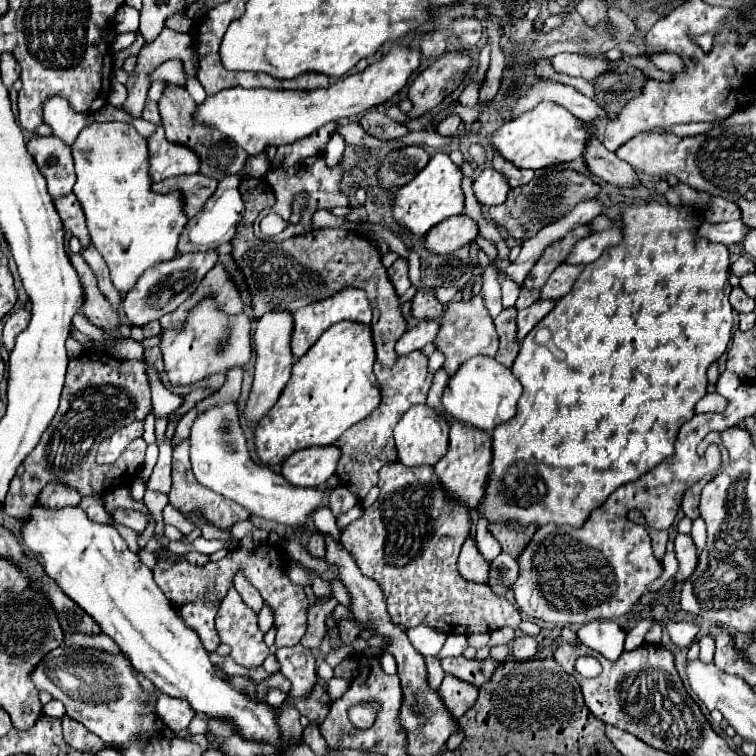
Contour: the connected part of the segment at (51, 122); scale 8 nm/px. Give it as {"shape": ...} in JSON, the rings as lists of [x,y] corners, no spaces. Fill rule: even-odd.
{"shape":[[[51,95],[43,103],[43,123],[51,127],[53,135],[63,139],[67,145],[73,145],[77,139],[79,131],[87,125],[93,123],[93,115],[83,115],[77,113],[67,99],[61,95]]]}

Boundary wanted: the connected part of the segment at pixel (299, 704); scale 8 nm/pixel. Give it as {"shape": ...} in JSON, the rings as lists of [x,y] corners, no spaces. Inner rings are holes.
{"shape":[[[315,685],[311,697],[303,697],[303,699],[295,699],[295,707],[301,711],[301,715],[305,715],[313,725],[321,725],[321,721],[327,717],[329,707],[331,707],[331,699],[327,695],[327,691],[321,685]]]}

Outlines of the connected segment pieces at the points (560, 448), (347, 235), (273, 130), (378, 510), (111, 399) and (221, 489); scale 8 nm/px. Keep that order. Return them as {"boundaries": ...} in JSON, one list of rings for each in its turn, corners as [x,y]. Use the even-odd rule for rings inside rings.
{"boundaries":[[[[657,201],[657,203],[637,205],[635,209],[633,209],[633,207],[627,207],[627,209],[621,213],[621,221],[623,221],[623,227],[621,227],[623,241],[621,241],[619,245],[615,245],[615,247],[609,247],[597,261],[593,261],[591,265],[587,265],[587,267],[581,271],[581,275],[577,277],[573,289],[571,289],[567,295],[563,295],[561,299],[557,299],[557,305],[553,307],[553,311],[547,313],[547,317],[543,317],[543,321],[539,321],[539,325],[535,325],[535,329],[531,329],[531,333],[529,333],[529,335],[523,339],[523,343],[521,343],[519,355],[517,355],[517,359],[515,359],[515,363],[513,363],[511,369],[513,369],[513,373],[517,375],[517,379],[519,379],[521,385],[523,385],[523,395],[521,395],[519,405],[517,405],[517,415],[515,415],[511,421],[499,425],[499,427],[495,429],[495,433],[493,433],[491,477],[489,477],[489,481],[487,481],[485,495],[483,495],[483,501],[481,501],[481,505],[479,505],[479,511],[481,511],[481,515],[483,515],[487,521],[509,521],[509,519],[515,519],[515,521],[519,521],[523,527],[529,525],[529,523],[537,523],[537,525],[555,523],[555,525],[581,527],[583,521],[587,521],[589,513],[591,513],[595,507],[599,507],[601,503],[605,503],[605,499],[607,499],[617,487],[621,487],[621,485],[625,485],[625,483],[629,483],[629,481],[635,481],[635,479],[641,477],[643,473],[651,471],[657,463],[661,463],[663,459],[671,457],[671,453],[673,453],[673,443],[675,443],[675,433],[679,431],[679,427],[681,427],[683,423],[687,423],[687,421],[695,415],[695,405],[697,405],[697,401],[699,401],[701,397],[705,397],[705,393],[707,393],[707,369],[709,369],[709,365],[715,363],[715,361],[725,353],[725,349],[727,349],[727,345],[729,345],[731,327],[733,327],[733,309],[731,309],[731,305],[729,305],[729,295],[727,295],[727,293],[731,291],[731,285],[729,285],[729,265],[731,265],[731,261],[729,261],[729,249],[727,249],[723,243],[711,243],[711,241],[707,241],[705,237],[697,237],[697,235],[695,235],[693,225],[695,225],[695,221],[701,225],[701,211],[695,209],[695,207],[687,207],[687,205],[677,205],[677,207],[673,207],[673,205],[669,205],[669,203],[659,203],[659,201]],[[541,329],[547,329],[547,331],[549,331],[549,339],[545,339],[545,341],[539,341],[539,339],[537,339],[537,333],[541,333]]],[[[255,177],[241,179],[239,191],[245,201],[245,213],[237,225],[237,235],[231,239],[231,257],[241,269],[247,287],[251,289],[253,319],[263,317],[267,311],[295,313],[303,305],[311,305],[315,301],[335,295],[339,289],[359,287],[367,293],[367,299],[371,301],[373,309],[371,331],[377,361],[383,365],[393,365],[397,359],[393,347],[397,339],[405,333],[407,323],[401,317],[399,297],[391,287],[387,271],[381,265],[381,255],[375,251],[375,247],[371,247],[369,241],[357,231],[349,231],[343,227],[327,227],[319,231],[301,233],[281,243],[257,239],[253,235],[253,221],[263,209],[275,205],[275,195],[263,179]]],[[[393,45],[385,57],[369,65],[365,71],[353,73],[345,79],[337,79],[329,89],[317,91],[271,91],[243,87],[223,89],[217,95],[207,97],[205,103],[197,107],[195,119],[219,129],[223,135],[231,137],[239,147],[243,147],[249,155],[259,155],[265,151],[267,145],[279,147],[295,143],[329,121],[361,115],[371,107],[389,103],[395,95],[399,95],[405,89],[409,77],[419,69],[419,65],[421,53],[417,49]]],[[[399,461],[389,463],[379,471],[379,487],[379,499],[369,509],[365,509],[365,515],[361,519],[349,523],[349,527],[341,533],[341,545],[355,557],[361,573],[369,579],[375,579],[383,587],[391,621],[401,627],[427,625],[447,635],[491,633],[501,627],[517,629],[521,623],[521,615],[505,597],[493,593],[489,585],[465,581],[457,573],[459,549],[469,535],[471,519],[465,507],[445,497],[445,491],[441,489],[433,473],[433,467],[405,467]]],[[[103,349],[85,353],[81,359],[71,359],[67,367],[67,379],[61,393],[61,405],[55,413],[51,425],[43,433],[37,447],[25,457],[23,467],[25,473],[21,477],[13,477],[9,485],[9,493],[5,499],[5,513],[27,521],[27,509],[35,503],[41,489],[51,483],[59,481],[71,489],[77,489],[81,497],[87,495],[103,495],[123,483],[133,481],[137,469],[141,469],[145,457],[145,441],[135,439],[129,449],[119,457],[115,465],[97,465],[95,453],[99,443],[131,421],[143,421],[151,411],[151,391],[149,379],[145,373],[145,363],[157,367],[161,381],[171,387],[163,369],[161,349],[145,349],[145,361],[121,361],[109,355]]],[[[237,401],[221,403],[201,411],[191,425],[189,445],[195,479],[207,489],[243,505],[251,515],[299,527],[305,525],[307,517],[315,509],[319,509],[323,501],[323,493],[319,489],[291,487],[269,467],[261,467],[251,461],[245,445],[245,433],[241,427],[241,413]]]]}

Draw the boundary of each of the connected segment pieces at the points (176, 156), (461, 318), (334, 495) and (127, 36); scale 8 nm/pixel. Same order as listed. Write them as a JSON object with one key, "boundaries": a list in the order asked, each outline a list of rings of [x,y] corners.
{"boundaries":[[[[161,127],[147,137],[149,147],[149,173],[151,181],[163,181],[177,175],[191,175],[199,171],[199,157],[183,145],[169,143]]],[[[477,295],[471,301],[451,301],[439,321],[439,333],[433,341],[437,351],[445,355],[443,369],[447,369],[447,375],[453,377],[459,365],[463,365],[467,359],[475,355],[485,355],[485,357],[495,357],[499,349],[499,337],[495,333],[495,325],[491,315],[487,313],[483,299]]],[[[337,487],[331,491],[329,495],[329,509],[333,511],[335,517],[347,513],[351,507],[355,507],[359,503],[359,499],[347,489],[347,487]]],[[[129,32],[124,34],[119,34],[114,43],[111,45],[113,52],[122,51],[131,45],[135,41],[137,34],[135,32]]]]}

